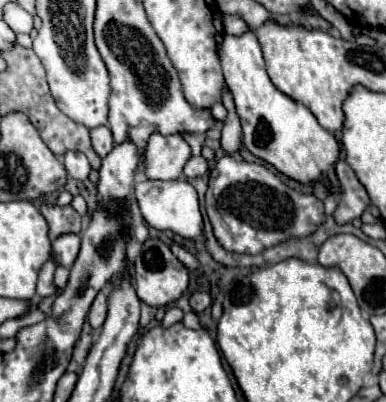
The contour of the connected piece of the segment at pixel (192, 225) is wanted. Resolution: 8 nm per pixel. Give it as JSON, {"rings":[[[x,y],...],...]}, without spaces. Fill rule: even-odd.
{"rings":[[[140,180],[134,184],[134,196],[138,200],[140,212],[148,226],[156,230],[172,230],[182,238],[204,240],[202,236],[202,214],[198,208],[198,194],[186,180]]]}

